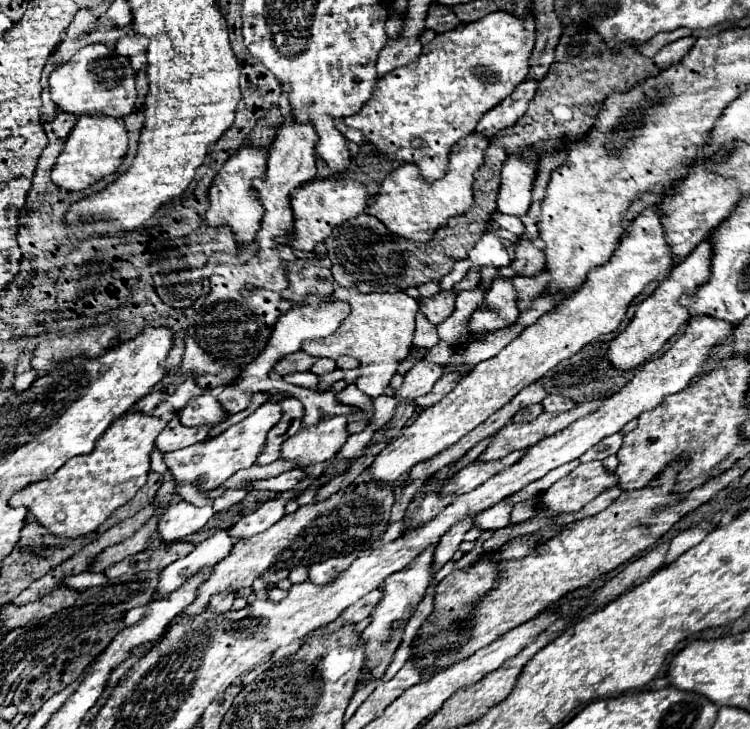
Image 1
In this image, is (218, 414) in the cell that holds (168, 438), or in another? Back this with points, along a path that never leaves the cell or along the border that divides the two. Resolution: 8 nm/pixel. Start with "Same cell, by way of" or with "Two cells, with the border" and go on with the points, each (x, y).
Two cells, with the border (175, 415), (180, 419), (180, 422), (185, 427), (211, 427)

